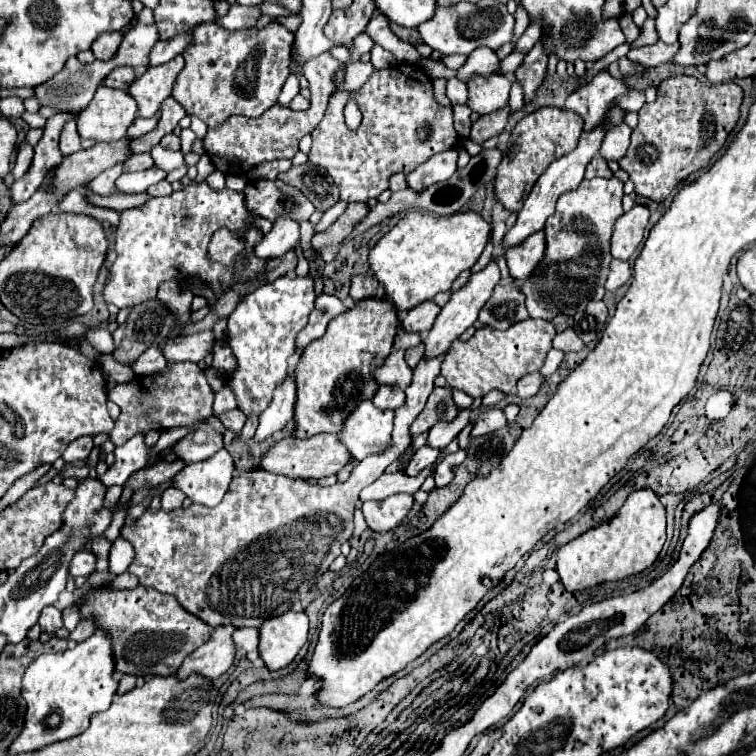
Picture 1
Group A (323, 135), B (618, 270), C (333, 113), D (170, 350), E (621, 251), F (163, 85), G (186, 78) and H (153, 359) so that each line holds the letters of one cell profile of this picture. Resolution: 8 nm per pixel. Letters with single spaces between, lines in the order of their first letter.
A C
B
D
E
F
G
H

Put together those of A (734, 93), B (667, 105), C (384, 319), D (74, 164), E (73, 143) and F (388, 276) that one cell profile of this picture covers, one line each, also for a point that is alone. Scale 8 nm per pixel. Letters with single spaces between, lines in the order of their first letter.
A B
C
D
E
F

